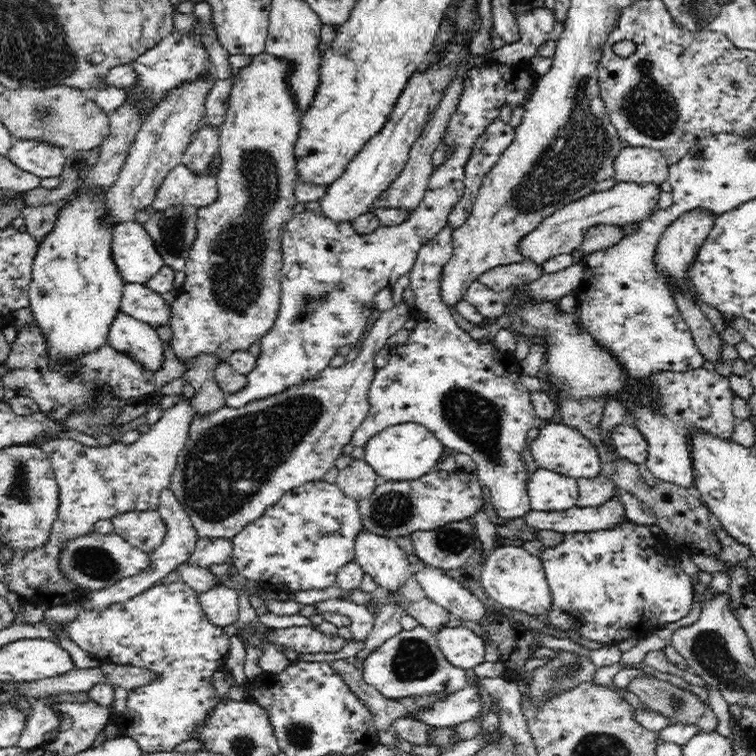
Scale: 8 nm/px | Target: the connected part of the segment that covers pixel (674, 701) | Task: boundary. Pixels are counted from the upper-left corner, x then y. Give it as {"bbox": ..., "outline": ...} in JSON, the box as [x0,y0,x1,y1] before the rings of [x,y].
{"bbox":[627,676,718,733],"outline":[[[643,676],[632,680],[627,690],[636,694],[647,708],[666,718],[673,718],[680,724],[695,724],[700,733],[716,731],[718,718],[710,705],[692,692],[673,687],[666,680]]]}

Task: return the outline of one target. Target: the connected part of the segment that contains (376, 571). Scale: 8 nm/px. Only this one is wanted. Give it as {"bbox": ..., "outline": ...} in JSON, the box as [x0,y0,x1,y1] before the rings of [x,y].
{"bbox":[354,529,413,592],"outline":[[[362,529],[355,538],[354,561],[370,574],[377,586],[398,592],[413,572],[406,553],[394,537],[386,537]]]}

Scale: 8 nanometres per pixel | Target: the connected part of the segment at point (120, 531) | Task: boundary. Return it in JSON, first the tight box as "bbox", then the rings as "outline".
{"bbox":[111,509,167,553],"outline":[[[158,509],[125,512],[113,516],[111,521],[117,535],[145,553],[158,548],[167,534],[166,521]]]}

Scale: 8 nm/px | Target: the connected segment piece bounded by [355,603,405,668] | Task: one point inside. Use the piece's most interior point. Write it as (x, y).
(388, 619)

